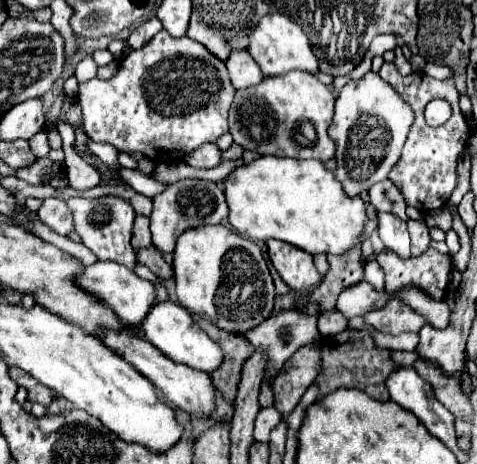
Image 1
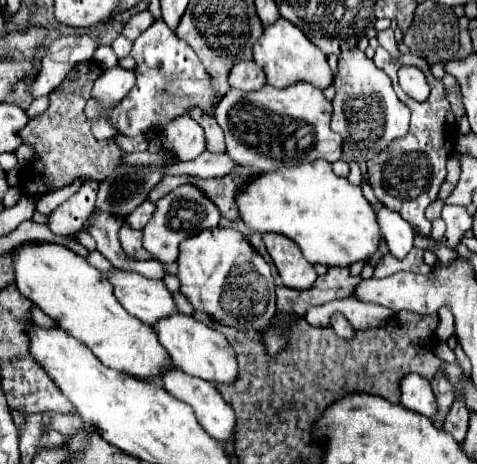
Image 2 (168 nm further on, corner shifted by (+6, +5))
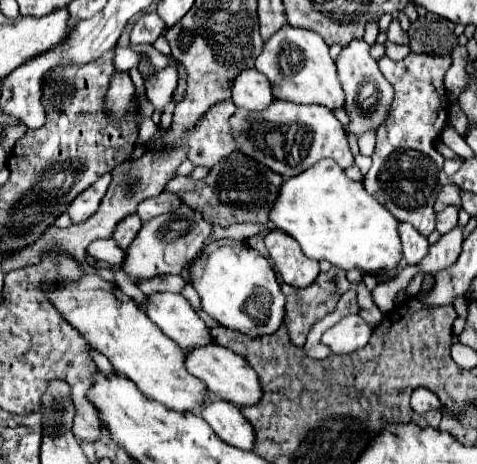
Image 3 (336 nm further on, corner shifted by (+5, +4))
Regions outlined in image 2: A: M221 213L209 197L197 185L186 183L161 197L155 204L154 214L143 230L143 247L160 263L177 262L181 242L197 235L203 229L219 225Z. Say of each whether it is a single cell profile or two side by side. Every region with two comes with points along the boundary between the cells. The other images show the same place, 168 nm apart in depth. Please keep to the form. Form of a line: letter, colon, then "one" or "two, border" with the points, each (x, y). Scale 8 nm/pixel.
A: one

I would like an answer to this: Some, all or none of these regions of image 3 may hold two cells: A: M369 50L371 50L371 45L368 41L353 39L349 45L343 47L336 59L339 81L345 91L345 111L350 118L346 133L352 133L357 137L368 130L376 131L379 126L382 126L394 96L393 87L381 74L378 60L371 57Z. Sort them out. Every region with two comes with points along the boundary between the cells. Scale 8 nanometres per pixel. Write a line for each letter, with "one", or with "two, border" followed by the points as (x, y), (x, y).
A: one

